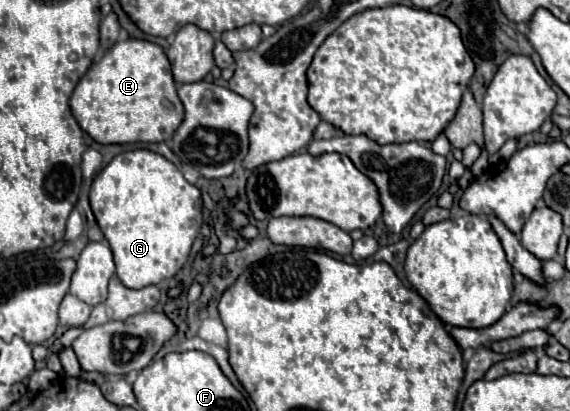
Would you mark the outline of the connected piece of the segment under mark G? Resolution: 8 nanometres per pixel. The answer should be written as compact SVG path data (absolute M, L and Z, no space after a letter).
M148 149L118 153L104 167L92 181L90 207L114 253L116 275L130 289L142 289L146 285L158 285L164 279L172 279L184 267L204 217L200 189L190 185L174 163Z

